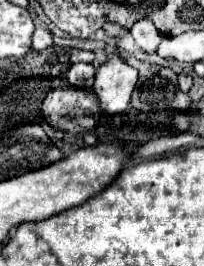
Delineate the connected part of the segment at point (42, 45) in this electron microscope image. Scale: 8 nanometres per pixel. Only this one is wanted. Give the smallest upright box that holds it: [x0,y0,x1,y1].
[32,27,54,49]

